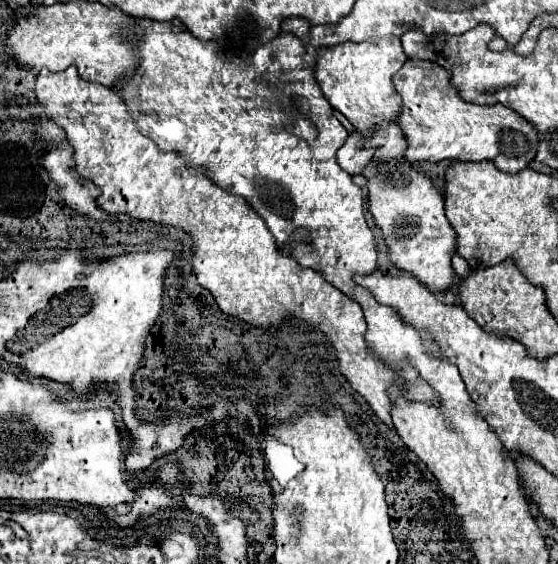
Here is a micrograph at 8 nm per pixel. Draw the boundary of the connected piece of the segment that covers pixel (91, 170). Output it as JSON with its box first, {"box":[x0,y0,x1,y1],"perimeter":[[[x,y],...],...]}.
{"box":[34,66,396,426],"perimeter":[[[70,66],[62,72],[40,70],[36,76],[34,94],[46,116],[50,116],[50,120],[66,132],[66,140],[74,148],[74,172],[100,188],[102,194],[98,196],[96,204],[104,212],[128,214],[132,218],[172,224],[186,230],[194,240],[194,260],[192,260],[194,274],[198,282],[214,294],[222,312],[238,316],[252,326],[270,326],[272,322],[278,322],[284,316],[296,316],[308,322],[310,326],[320,328],[332,342],[334,354],[340,362],[340,372],[348,378],[350,386],[366,398],[366,402],[374,408],[374,412],[380,416],[384,424],[392,426],[390,398],[386,394],[386,388],[396,378],[396,372],[382,364],[372,354],[372,350],[368,350],[364,342],[366,320],[358,302],[354,302],[344,292],[338,292],[338,288],[328,284],[322,272],[304,268],[292,256],[282,254],[276,248],[274,236],[266,228],[258,212],[254,212],[250,204],[246,204],[246,200],[242,200],[240,196],[234,196],[220,188],[218,184],[214,184],[206,168],[192,168],[192,164],[186,164],[186,158],[178,156],[178,152],[162,152],[154,144],[154,140],[142,136],[134,120],[130,118],[128,104],[120,98],[120,94],[114,88],[96,82],[84,82],[76,68]]]}

